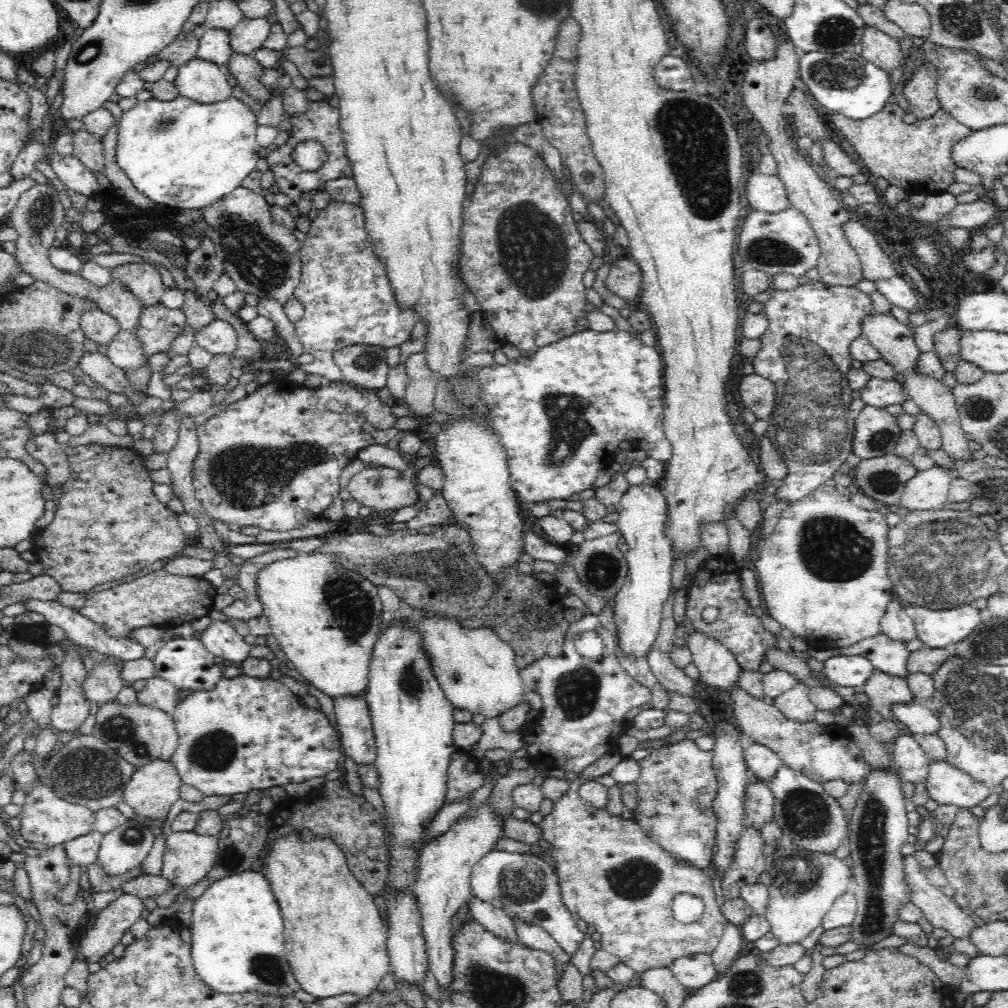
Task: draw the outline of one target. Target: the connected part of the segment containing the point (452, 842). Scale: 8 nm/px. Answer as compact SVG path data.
M484 804L474 816L464 814L458 822L434 838L422 850L417 858L417 882L412 886L418 908L421 908L422 932L425 935L426 952L430 958L430 971L438 980L441 992L450 994L450 986L454 982L454 958L451 945L450 922L452 916L460 910L460 906L469 900L471 868L487 852L494 850L494 844L504 835L504 818L492 818L488 806Z

